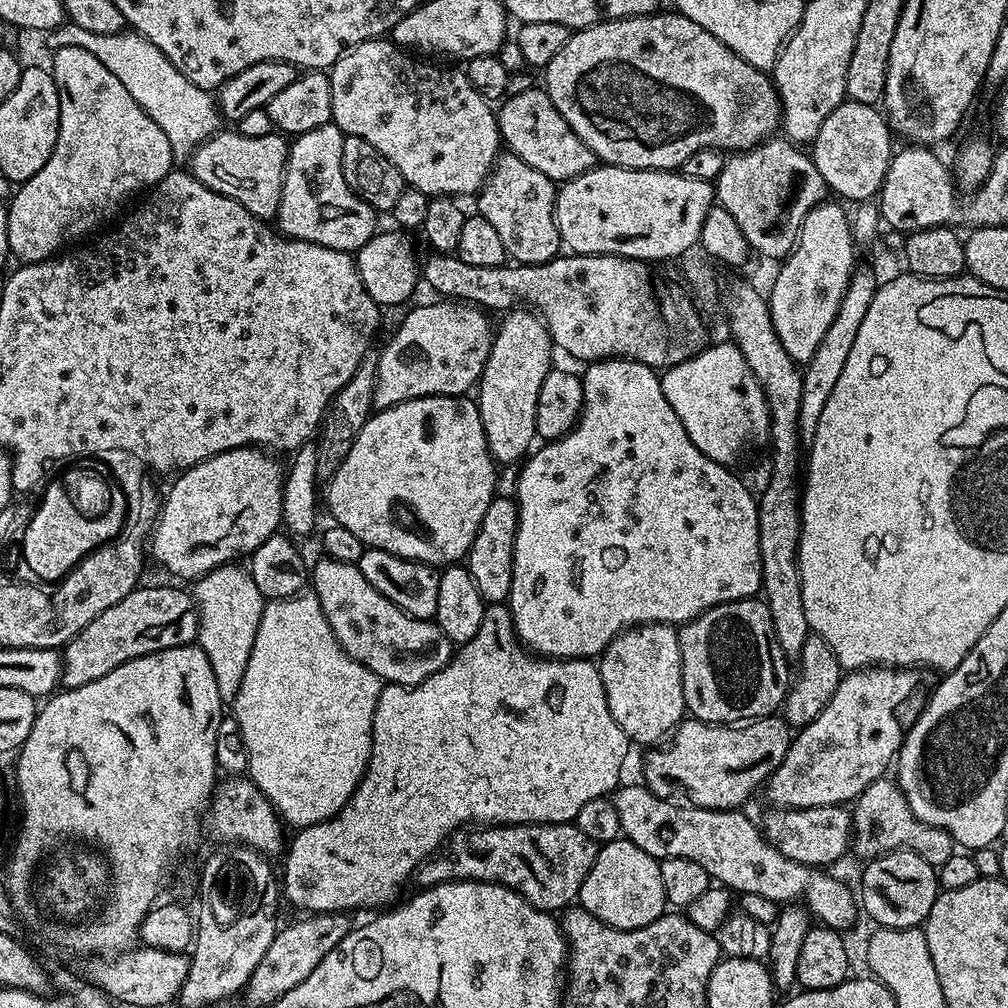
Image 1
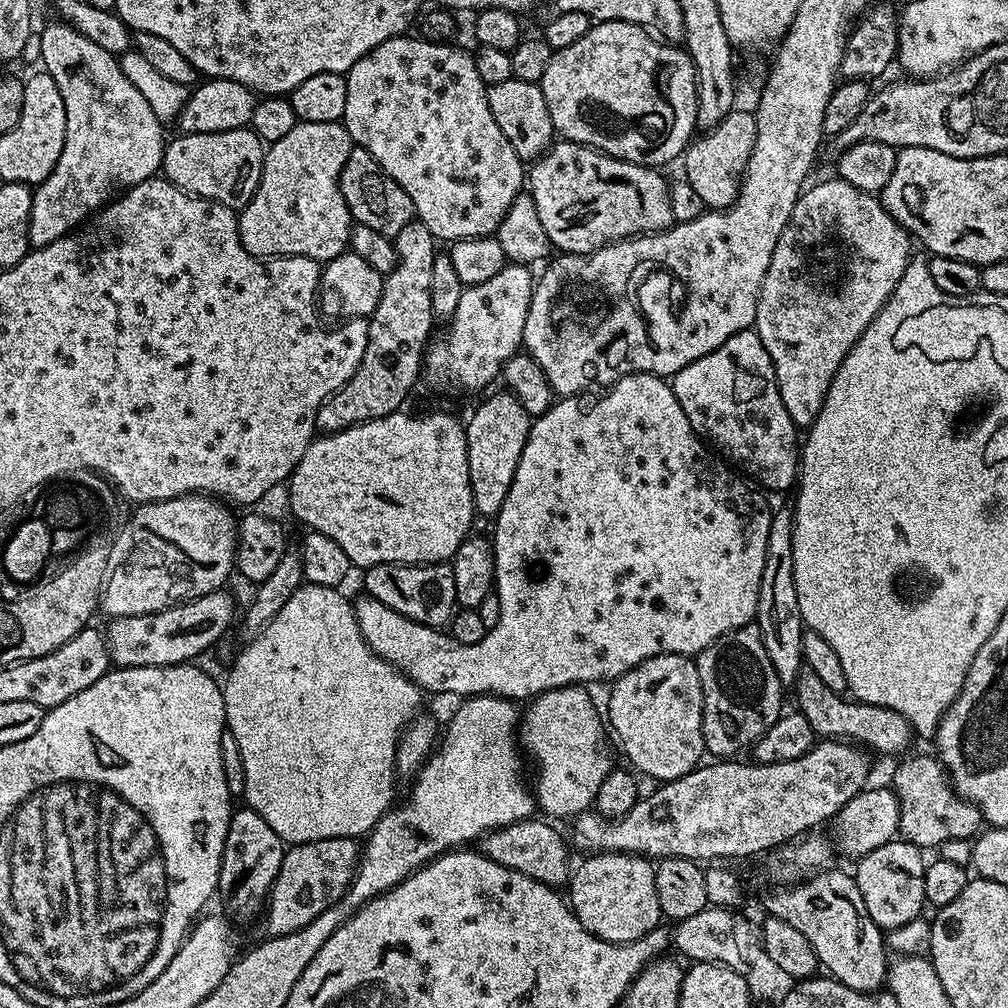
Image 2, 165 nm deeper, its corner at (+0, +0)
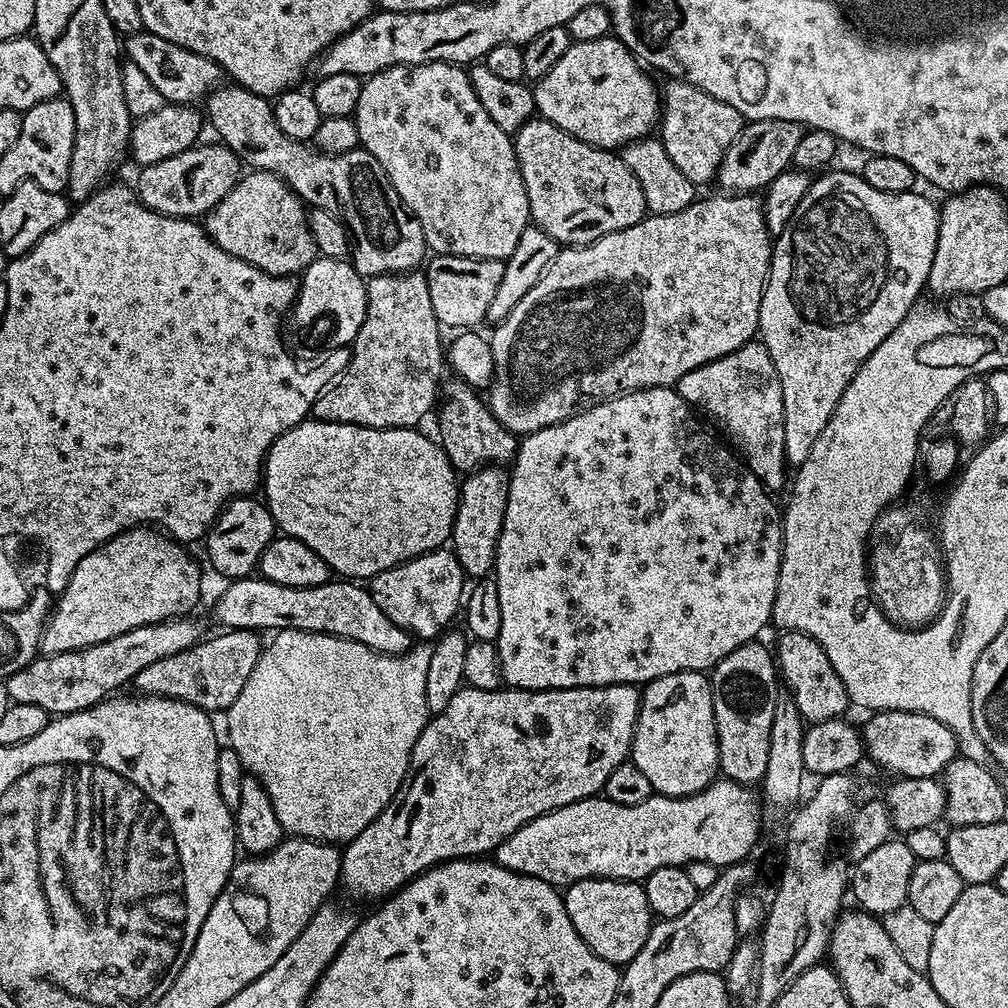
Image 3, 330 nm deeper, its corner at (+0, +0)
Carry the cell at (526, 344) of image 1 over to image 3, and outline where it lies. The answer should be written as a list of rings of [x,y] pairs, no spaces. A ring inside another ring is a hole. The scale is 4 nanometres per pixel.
[[[485,466],[465,475],[460,486],[460,505],[452,527],[451,547],[462,566],[465,577],[483,578],[493,571],[496,547],[506,518],[509,473],[500,466]],[[474,576],[474,577],[472,577]]]

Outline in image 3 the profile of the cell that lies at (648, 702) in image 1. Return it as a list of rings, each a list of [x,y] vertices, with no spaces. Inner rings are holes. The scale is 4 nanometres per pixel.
[[[675,672],[643,685],[630,760],[661,796],[693,796],[717,779],[716,715],[712,681],[705,673]]]

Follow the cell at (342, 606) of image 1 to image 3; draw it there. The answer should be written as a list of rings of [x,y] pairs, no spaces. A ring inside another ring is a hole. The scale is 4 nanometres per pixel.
[[[675,387],[642,388],[634,392],[622,392],[618,396],[611,396],[593,408],[588,408],[574,418],[566,418],[566,422],[558,422],[554,426],[546,426],[519,441],[516,459],[510,464],[510,479],[508,482],[508,501],[506,502],[506,518],[502,522],[502,534],[498,538],[496,547],[495,571],[501,596],[502,626],[501,632],[494,641],[496,649],[500,651],[500,678],[510,688],[531,688],[533,692],[545,692],[548,688],[601,688],[607,684],[634,684],[643,686],[651,680],[662,678],[666,674],[675,672],[703,672],[715,668],[716,664],[726,654],[730,654],[738,646],[753,643],[756,636],[764,627],[769,627],[772,619],[772,607],[778,590],[778,574],[780,573],[780,551],[784,549],[784,529],[782,527],[782,512],[771,500],[769,489],[750,471],[743,459],[727,443],[715,440],[706,429],[700,425],[701,417],[697,415],[691,404],[686,403]]]

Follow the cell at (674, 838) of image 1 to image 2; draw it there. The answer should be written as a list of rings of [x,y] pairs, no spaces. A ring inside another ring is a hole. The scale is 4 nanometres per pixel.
[[[825,870],[797,884],[777,887],[777,892],[768,896],[767,915],[782,918],[782,922],[790,922],[794,930],[799,930],[814,946],[820,968],[828,971],[825,973],[831,979],[850,990],[879,993],[885,987],[890,963],[885,933],[870,918],[855,875],[836,871]]]

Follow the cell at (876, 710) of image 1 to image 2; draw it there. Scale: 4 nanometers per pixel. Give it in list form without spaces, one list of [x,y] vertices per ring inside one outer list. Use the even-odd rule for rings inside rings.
[[[821,739],[812,745],[812,749],[806,754],[802,754],[802,758],[794,758],[790,762],[778,762],[777,764],[758,764],[749,762],[749,764],[736,764],[735,759],[724,758],[719,762],[708,762],[703,766],[696,768],[690,774],[686,774],[677,780],[670,780],[659,785],[657,792],[645,795],[636,805],[634,810],[630,810],[630,814],[626,814],[617,820],[607,820],[605,816],[597,814],[595,811],[589,810],[577,817],[572,828],[572,836],[570,840],[573,845],[576,844],[584,851],[584,854],[595,854],[597,852],[632,852],[635,856],[647,856],[649,858],[667,858],[670,856],[681,856],[687,860],[695,860],[697,862],[732,862],[735,856],[756,856],[767,854],[780,847],[781,844],[787,844],[805,834],[811,833],[819,824],[827,825],[842,810],[842,806],[846,806],[846,802],[850,802],[850,798],[854,798],[860,792],[863,792],[868,780],[868,760],[865,749],[849,744],[842,740],[826,740]]]

